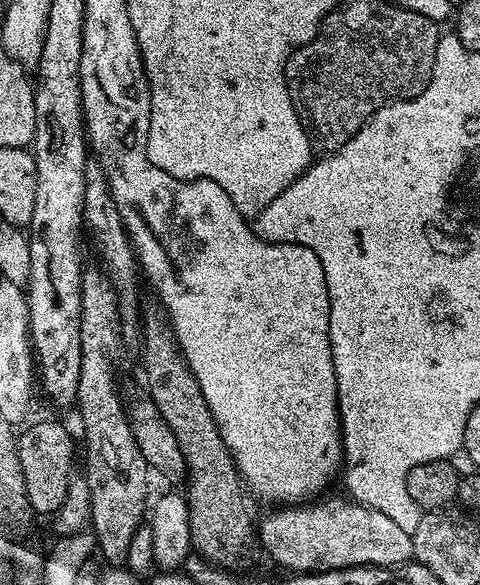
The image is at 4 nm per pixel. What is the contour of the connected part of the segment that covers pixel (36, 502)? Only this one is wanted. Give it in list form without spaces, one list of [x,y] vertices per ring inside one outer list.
[[[36,421],[16,442],[22,475],[26,479],[26,495],[33,514],[54,515],[66,499],[68,482],[73,480],[72,456],[77,456],[78,445],[72,442],[72,433],[56,421]]]

